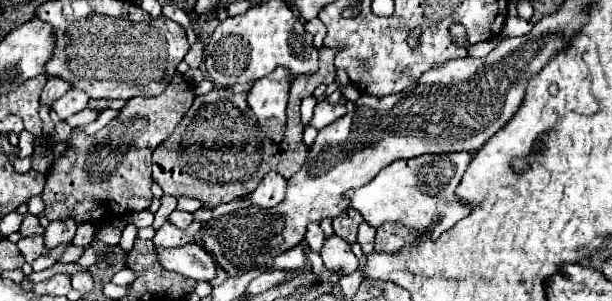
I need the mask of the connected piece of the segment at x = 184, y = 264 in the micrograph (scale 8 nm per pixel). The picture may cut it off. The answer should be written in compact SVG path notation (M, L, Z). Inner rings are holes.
M184 244L168 250L162 250L162 246L156 246L156 254L160 256L160 264L170 272L184 274L198 282L210 282L216 276L212 258L198 244Z

